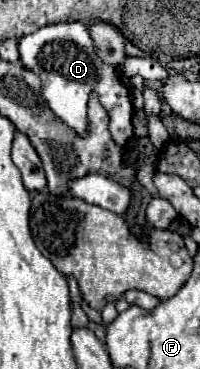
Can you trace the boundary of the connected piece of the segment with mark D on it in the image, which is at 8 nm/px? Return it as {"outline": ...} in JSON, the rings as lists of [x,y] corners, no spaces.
{"outline":[[[81,22],[49,24],[25,36],[19,42],[19,52],[25,68],[41,76],[43,82],[41,96],[47,100],[49,108],[55,112],[59,120],[71,126],[77,134],[87,136],[87,100],[89,92],[97,90],[101,104],[109,114],[109,132],[115,138],[115,142],[123,146],[133,136],[133,124],[131,124],[133,104],[129,92],[115,74],[115,68],[99,60],[85,24]]]}

